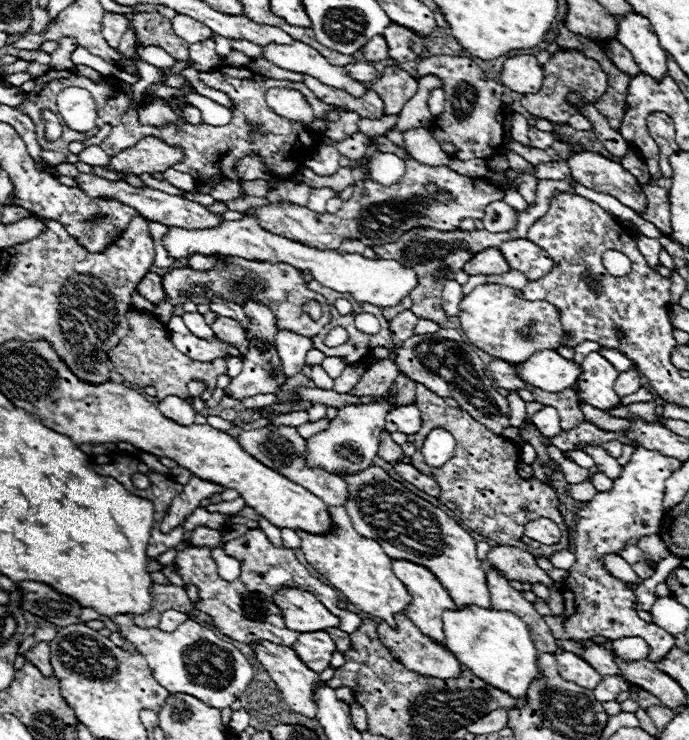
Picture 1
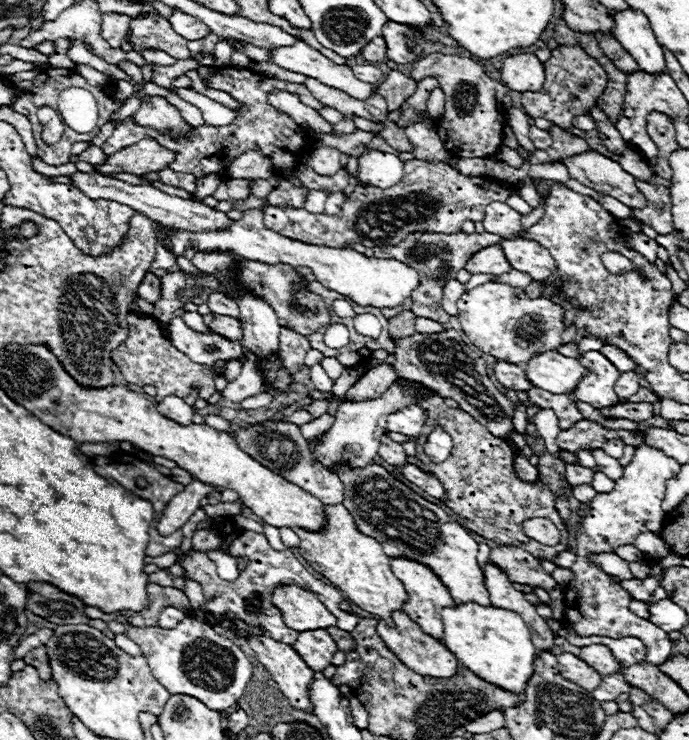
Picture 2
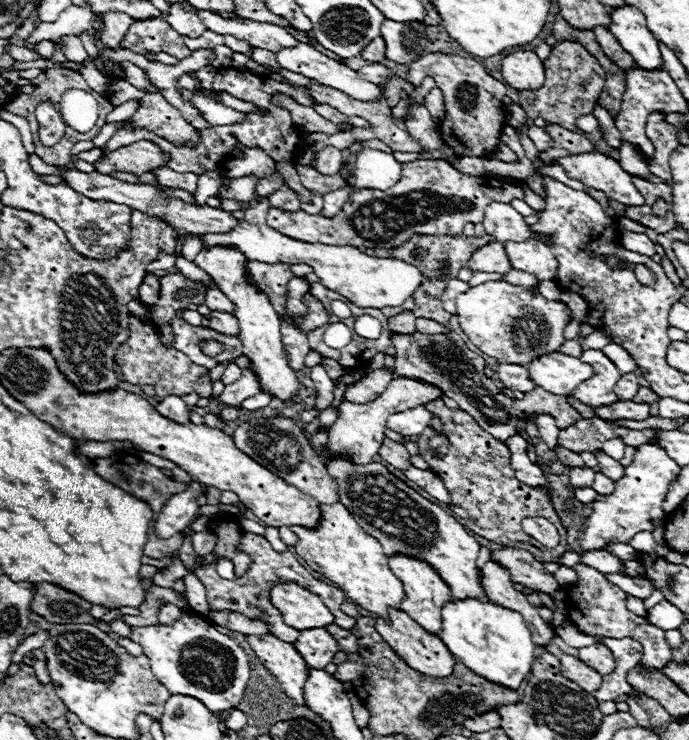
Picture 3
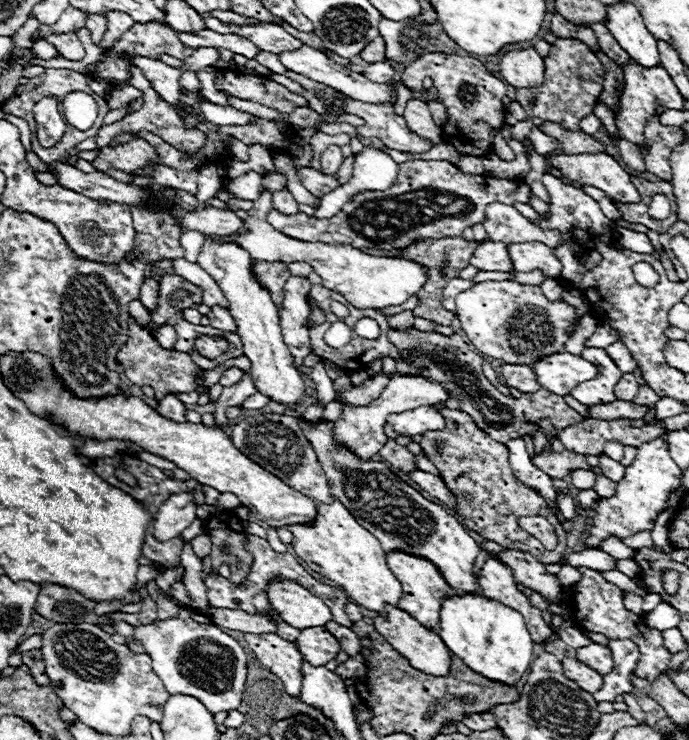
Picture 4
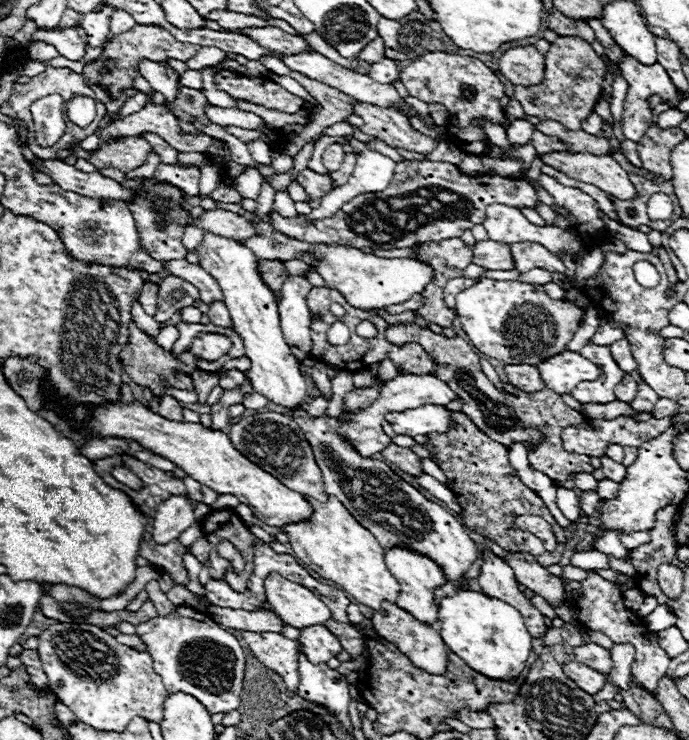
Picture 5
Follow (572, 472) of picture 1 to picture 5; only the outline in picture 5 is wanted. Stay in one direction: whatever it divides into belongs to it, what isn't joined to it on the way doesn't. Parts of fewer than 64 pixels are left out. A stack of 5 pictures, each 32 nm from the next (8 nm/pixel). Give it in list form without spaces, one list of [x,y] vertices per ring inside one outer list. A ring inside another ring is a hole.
[[[576,474],[574,484],[578,490],[596,490],[596,478],[592,474]]]

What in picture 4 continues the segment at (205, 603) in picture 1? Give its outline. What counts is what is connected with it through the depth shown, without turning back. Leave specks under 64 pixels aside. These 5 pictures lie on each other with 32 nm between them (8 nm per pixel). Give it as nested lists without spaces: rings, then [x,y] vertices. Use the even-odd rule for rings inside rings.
[[[248,534],[246,548],[248,548],[248,552],[252,552],[254,564],[252,564],[252,570],[248,572],[246,580],[244,580],[240,586],[232,584],[230,580],[226,580],[226,578],[222,578],[222,576],[216,576],[214,572],[208,572],[208,576],[204,578],[206,592],[208,592],[208,602],[210,602],[212,608],[232,608],[232,610],[244,610],[244,612],[252,612],[252,614],[270,614],[272,620],[274,620],[276,626],[278,626],[276,634],[278,634],[280,638],[284,638],[284,640],[296,642],[298,630],[292,628],[292,626],[288,626],[288,624],[284,624],[282,618],[280,618],[280,614],[276,614],[274,608],[272,608],[270,602],[268,602],[268,584],[270,584],[274,578],[282,578],[296,582],[300,584],[300,586],[308,588],[313,594],[320,596],[322,600],[326,600],[326,604],[328,604],[328,608],[330,612],[332,612],[332,616],[334,616],[334,622],[338,622],[338,624],[342,624],[342,626],[348,626],[348,628],[354,624],[354,622],[346,616],[346,612],[344,612],[344,604],[348,602],[346,594],[344,594],[342,590],[334,588],[334,586],[328,586],[328,584],[322,584],[322,582],[314,580],[314,578],[298,564],[298,560],[296,560],[294,554],[290,554],[290,552],[284,552],[284,554],[274,552],[274,550],[270,548],[270,544],[268,544],[264,538],[254,536],[254,534]]]

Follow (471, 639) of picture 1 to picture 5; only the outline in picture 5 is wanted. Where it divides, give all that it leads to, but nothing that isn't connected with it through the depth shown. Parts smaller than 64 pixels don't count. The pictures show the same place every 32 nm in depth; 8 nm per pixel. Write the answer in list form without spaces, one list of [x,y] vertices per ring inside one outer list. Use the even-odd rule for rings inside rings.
[[[460,590],[450,598],[442,598],[438,610],[438,630],[444,644],[460,656],[472,670],[492,680],[516,680],[532,650],[532,638],[524,626],[524,618],[516,608],[502,600],[484,596],[476,590]]]

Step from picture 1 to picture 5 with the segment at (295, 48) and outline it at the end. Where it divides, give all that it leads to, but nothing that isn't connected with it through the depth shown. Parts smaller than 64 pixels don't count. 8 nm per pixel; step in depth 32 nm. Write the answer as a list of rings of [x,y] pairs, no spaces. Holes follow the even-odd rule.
[[[306,50],[306,52],[300,52],[300,54],[284,54],[284,60],[282,60],[290,70],[296,70],[312,80],[320,80],[322,84],[328,84],[348,96],[352,96],[354,100],[358,102],[368,102],[368,104],[376,104],[376,106],[392,106],[392,108],[398,108],[402,106],[400,102],[400,96],[396,92],[396,88],[392,84],[378,84],[374,80],[370,80],[368,76],[364,74],[358,74],[358,72],[352,72],[348,68],[342,68],[338,64],[334,64],[332,60],[328,60],[326,56],[322,56],[320,52],[316,50]]]

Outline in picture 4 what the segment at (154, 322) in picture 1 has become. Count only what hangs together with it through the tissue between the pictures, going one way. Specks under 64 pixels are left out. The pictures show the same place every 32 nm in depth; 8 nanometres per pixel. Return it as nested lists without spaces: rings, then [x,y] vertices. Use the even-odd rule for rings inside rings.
[[[134,318],[128,322],[130,322],[130,336],[128,336],[128,342],[124,344],[124,348],[120,348],[120,352],[116,354],[116,360],[132,384],[152,386],[156,392],[156,400],[162,400],[166,394],[180,394],[180,392],[202,394],[202,392],[206,392],[206,388],[196,384],[196,374],[202,370],[200,370],[200,366],[196,366],[190,360],[188,354],[176,352],[174,348],[172,350],[162,348],[158,344],[156,336],[148,328],[142,328]]]

